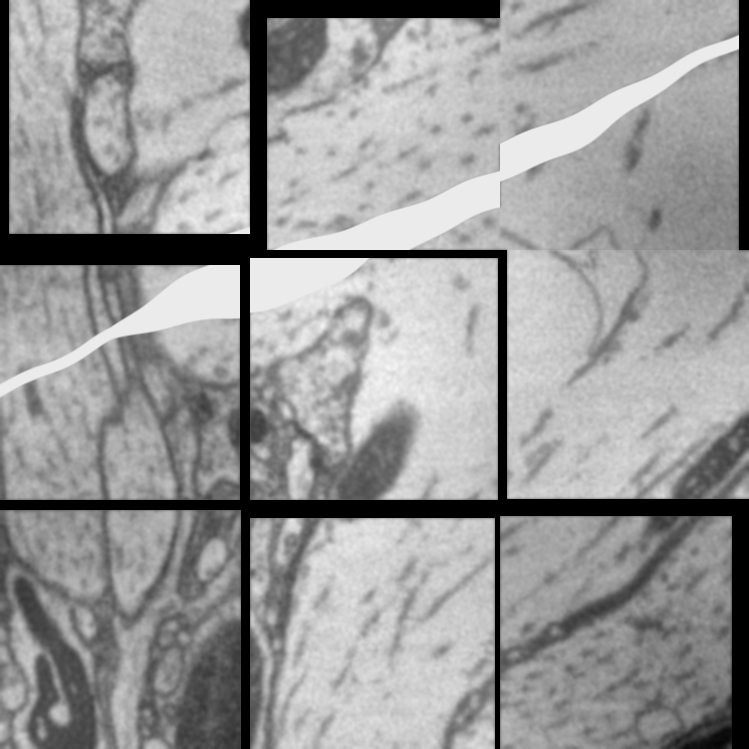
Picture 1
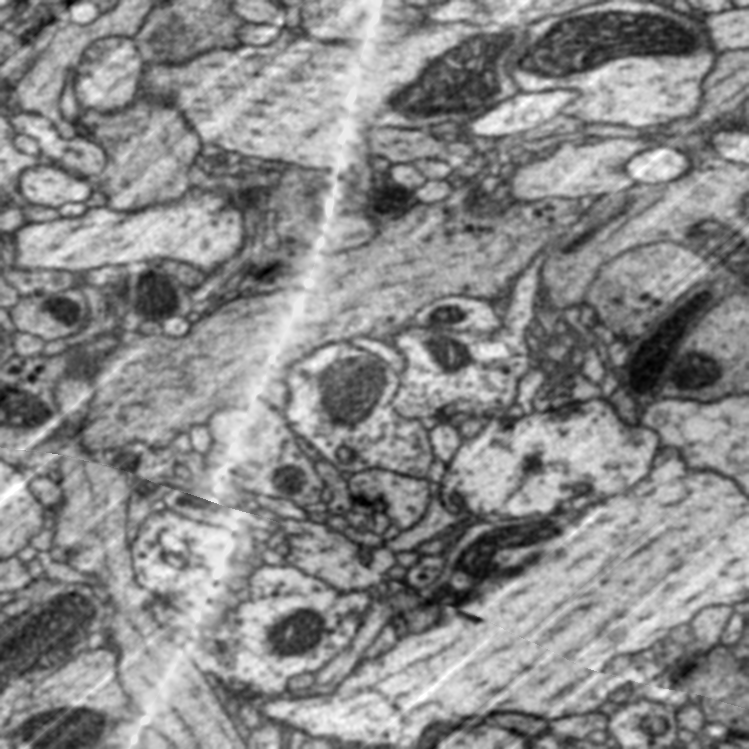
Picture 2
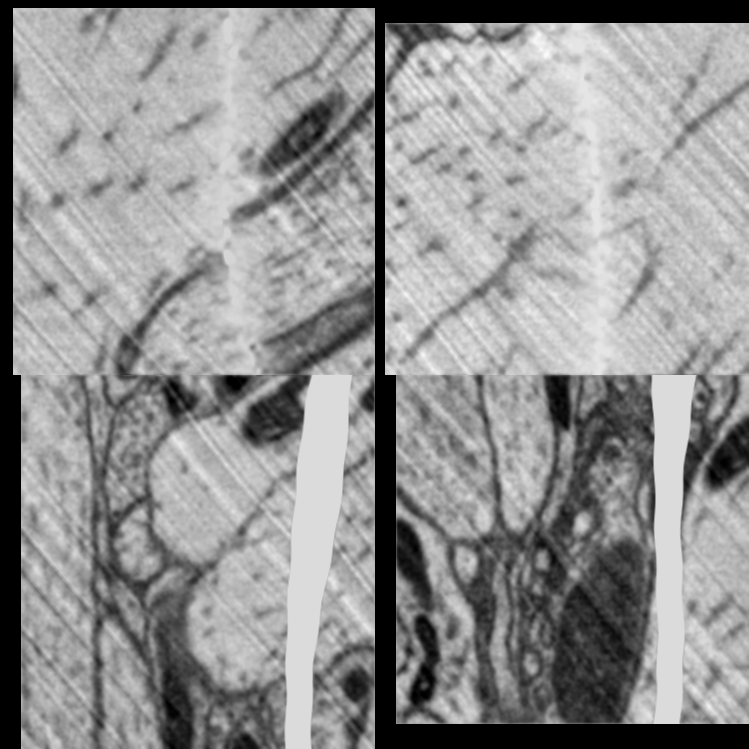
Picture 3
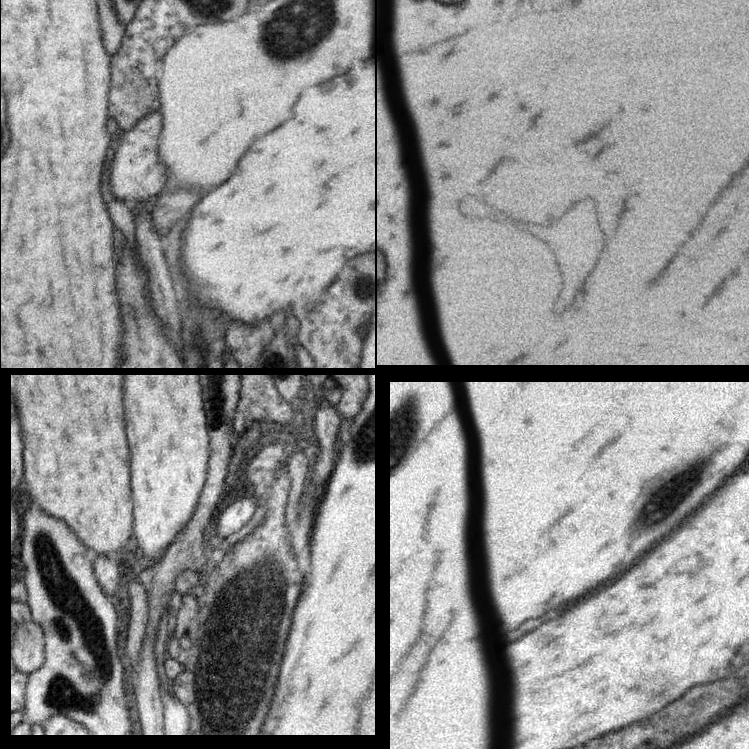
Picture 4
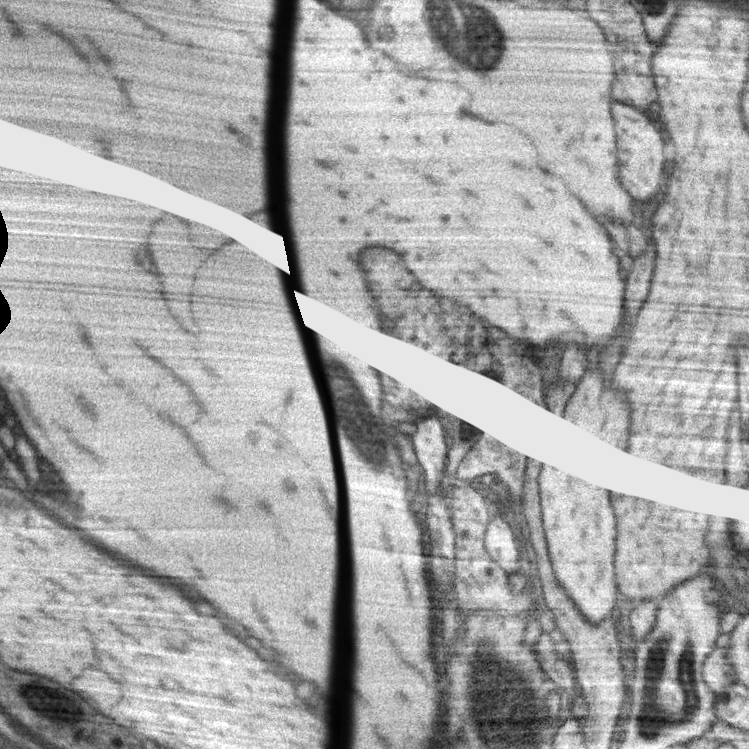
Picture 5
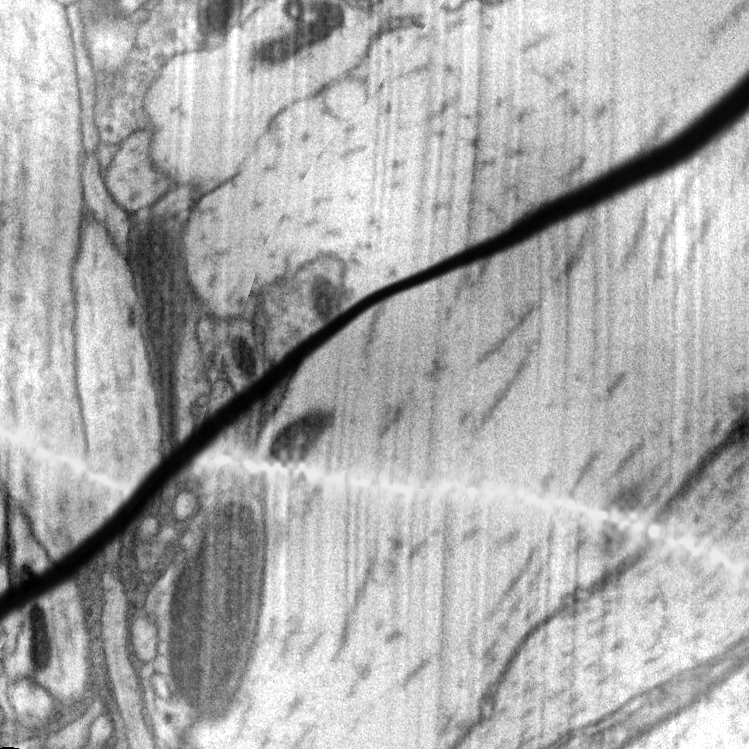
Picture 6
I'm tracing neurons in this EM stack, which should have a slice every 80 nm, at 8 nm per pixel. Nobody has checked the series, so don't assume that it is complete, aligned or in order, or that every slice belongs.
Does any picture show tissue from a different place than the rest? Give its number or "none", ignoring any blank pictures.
2

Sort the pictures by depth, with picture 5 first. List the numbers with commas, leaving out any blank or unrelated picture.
5, 1, 4, 3, 6

